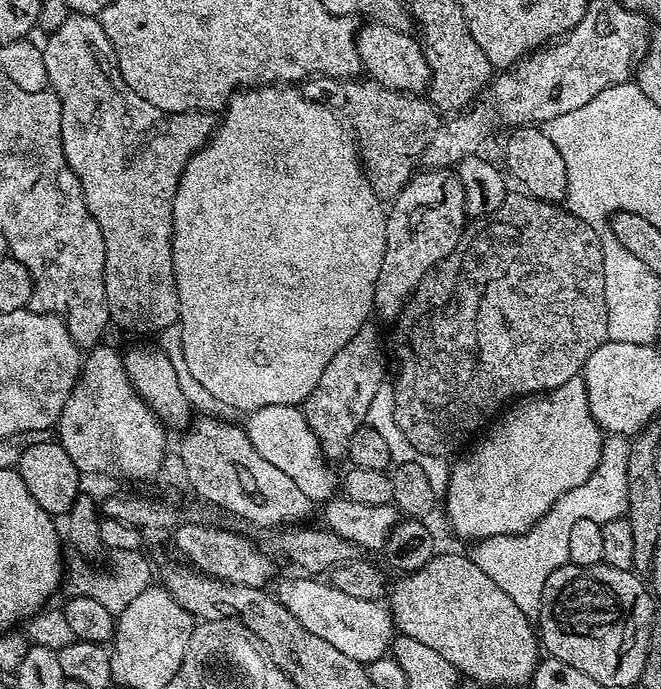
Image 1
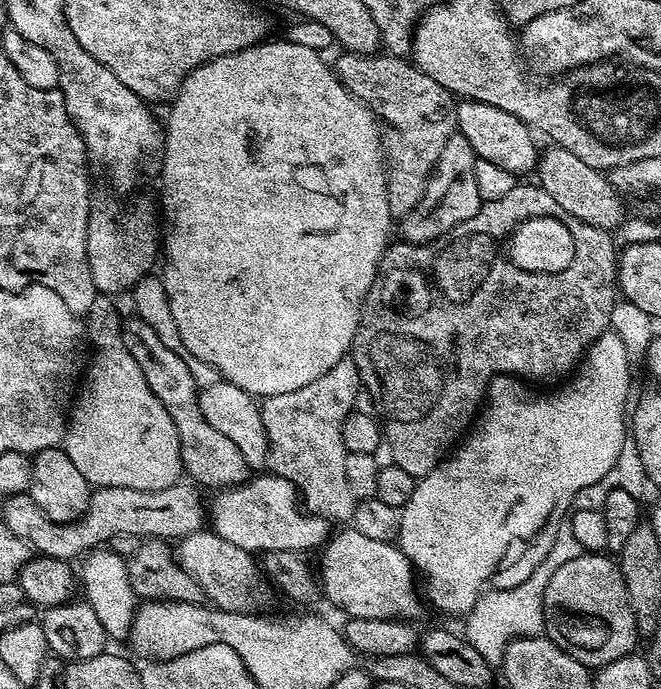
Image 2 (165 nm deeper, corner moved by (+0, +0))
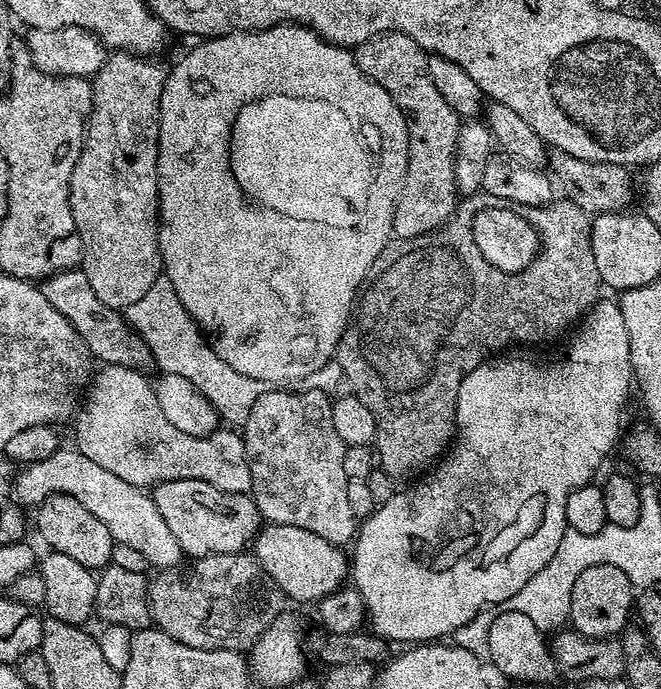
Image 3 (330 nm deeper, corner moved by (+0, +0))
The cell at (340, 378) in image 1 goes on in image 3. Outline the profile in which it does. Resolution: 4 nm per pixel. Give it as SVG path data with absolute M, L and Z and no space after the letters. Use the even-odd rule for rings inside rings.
M317 388L304 392L284 391L288 390L261 391L258 402L254 402L250 410L250 418L246 418L242 426L252 479L250 495L267 523L302 526L302 530L310 530L310 534L318 534L318 538L326 538L326 542L347 545L358 531L358 520L352 517L352 500L348 497L350 481L344 465L346 446L342 438L338 438L338 430L334 430L332 400L329 393L319 392Z

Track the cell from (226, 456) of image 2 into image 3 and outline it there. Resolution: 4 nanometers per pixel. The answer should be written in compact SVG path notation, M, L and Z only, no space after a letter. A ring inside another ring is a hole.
M79 267L67 268L65 272L49 276L39 285L39 289L42 294L46 294L46 302L50 302L50 306L54 306L54 310L58 310L58 314L62 314L62 318L66 318L70 326L74 326L74 330L78 330L82 342L86 342L93 357L101 365L121 364L137 370L153 367L154 352L149 341L141 336L117 309L100 301L98 294L94 294L86 274Z

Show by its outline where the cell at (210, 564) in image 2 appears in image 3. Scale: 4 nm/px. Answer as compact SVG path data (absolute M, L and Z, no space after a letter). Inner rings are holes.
M61 447L59 452L50 454L50 458L21 467L19 472L20 477L14 480L14 495L21 505L39 506L46 498L58 494L78 498L78 502L82 502L82 506L110 530L115 543L137 549L153 569L172 570L182 560L178 538L174 538L170 526L166 526L162 514L158 514L158 506L154 506L151 495L118 478L118 474L110 474L110 470L98 466L98 462L90 462L90 458L75 447Z

